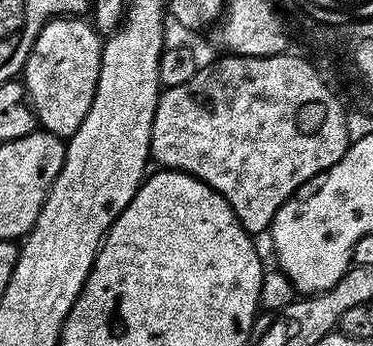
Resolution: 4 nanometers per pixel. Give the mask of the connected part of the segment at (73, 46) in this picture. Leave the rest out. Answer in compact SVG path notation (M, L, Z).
M57 18L38 34L24 63L22 83L39 127L61 138L73 136L94 102L104 45L102 37L84 18Z

